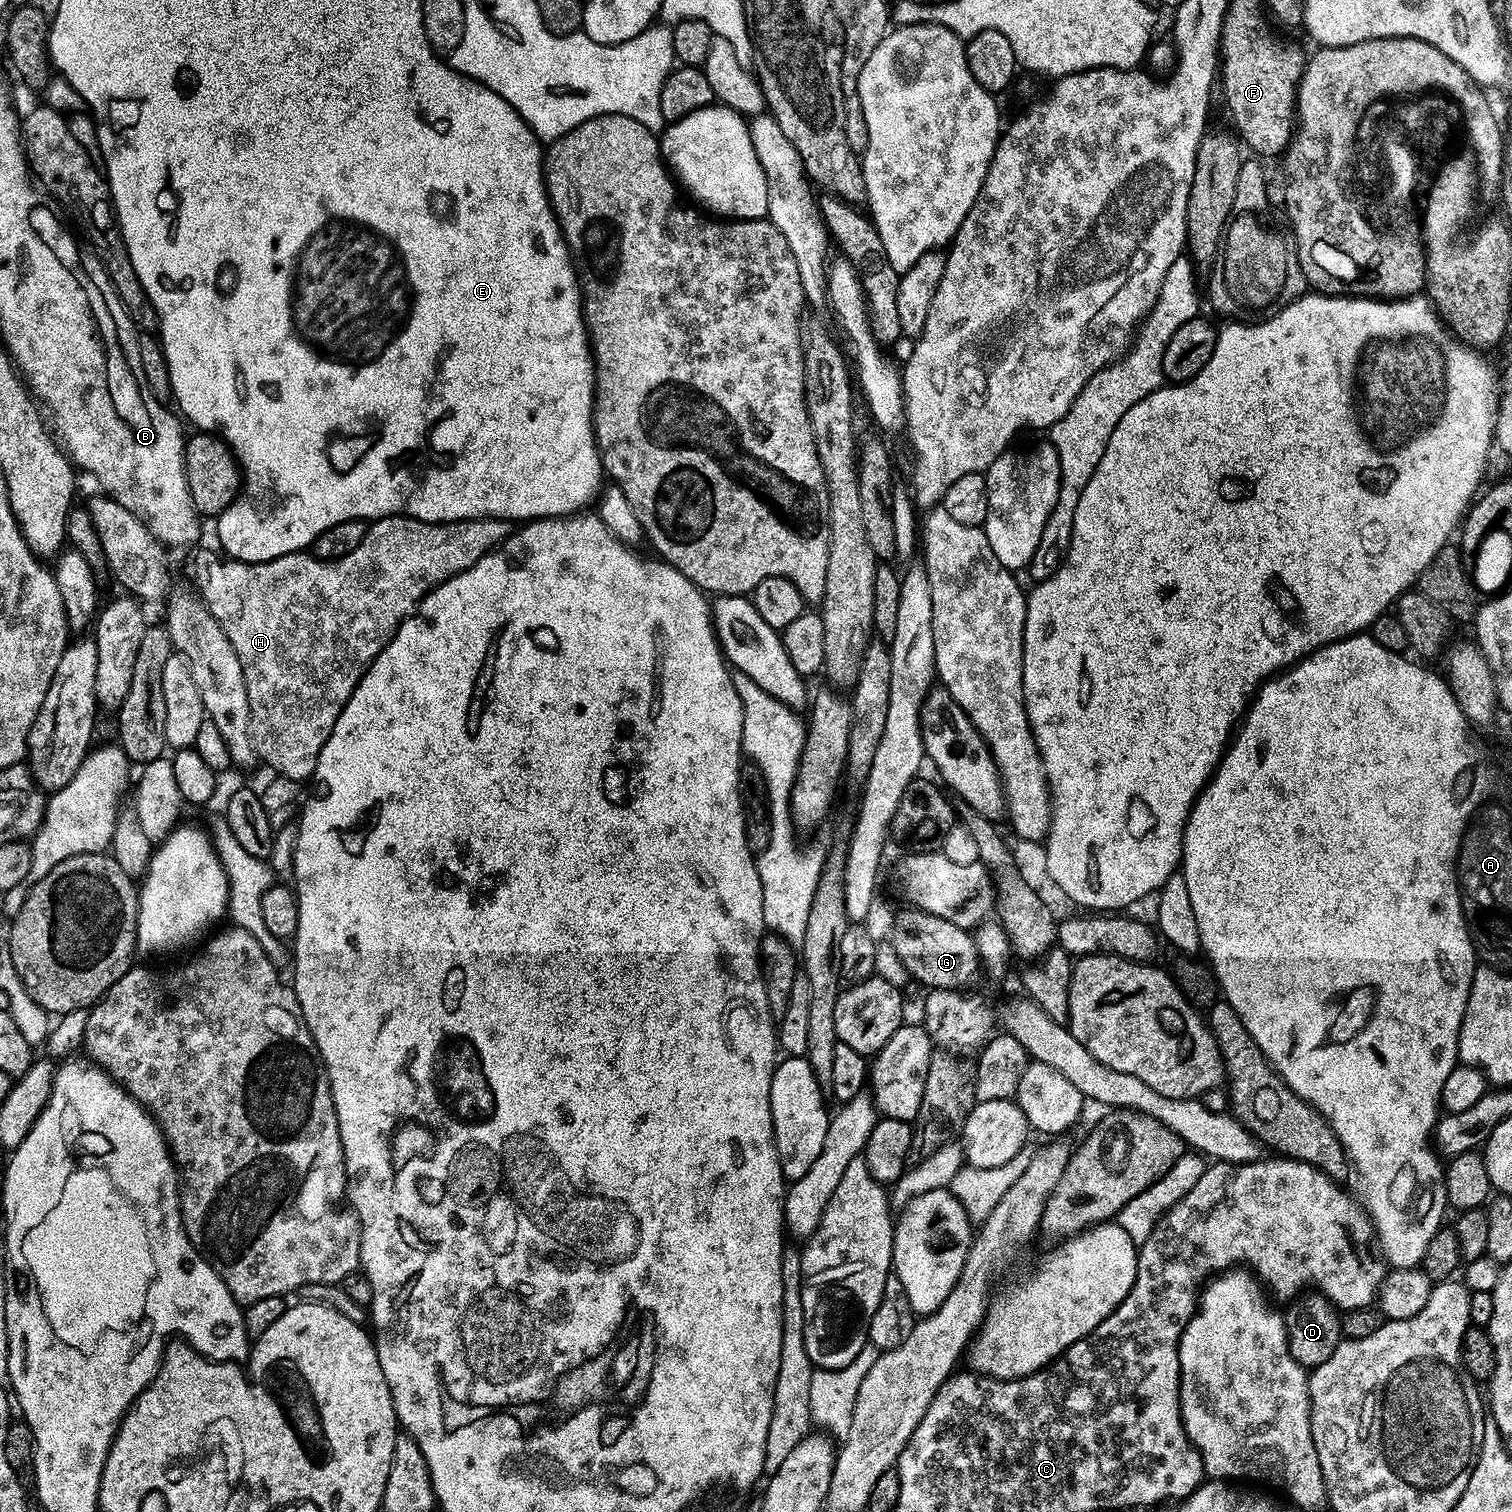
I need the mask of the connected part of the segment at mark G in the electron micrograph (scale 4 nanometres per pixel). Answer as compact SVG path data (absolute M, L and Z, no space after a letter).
M876 899L870 904L869 913L864 921L866 927L865 936L871 943L878 946L882 943L890 946L891 950L896 952L900 959L900 964L917 980L920 984L925 984L925 989L951 988L953 990L968 990L976 980L976 975L982 972L982 965L979 954L976 952L975 937L965 928L960 928L956 923L948 919L938 918L929 912L917 908L902 910L897 915L894 912L884 910L883 899Z

